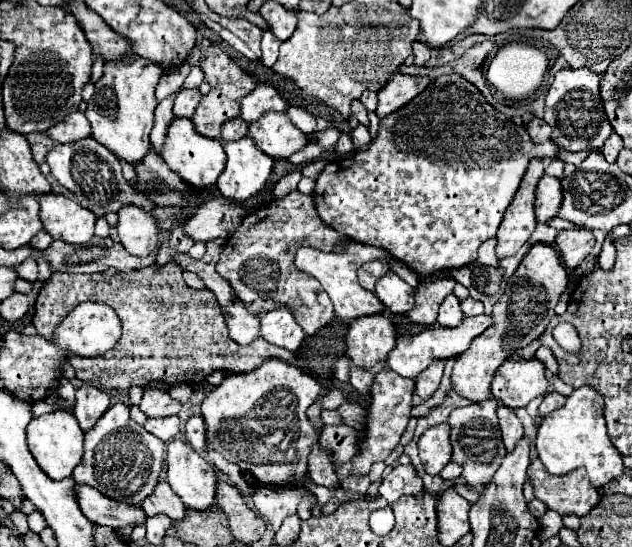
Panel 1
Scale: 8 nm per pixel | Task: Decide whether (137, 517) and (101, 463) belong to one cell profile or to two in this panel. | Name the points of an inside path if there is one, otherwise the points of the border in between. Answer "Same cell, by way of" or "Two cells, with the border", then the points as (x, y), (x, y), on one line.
Two cells, with the border (75, 482), (87, 484), (108, 498), (119, 500), (124, 502), (124, 504), (129, 503), (129, 505), (141, 507)

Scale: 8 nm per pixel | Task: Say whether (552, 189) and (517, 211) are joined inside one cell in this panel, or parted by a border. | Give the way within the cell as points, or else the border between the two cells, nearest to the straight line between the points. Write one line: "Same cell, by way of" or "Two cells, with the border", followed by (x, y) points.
Two cells, with the border (539, 223), (535, 215), (535, 193), (538, 182), (540, 181), (540, 178), (544, 176), (545, 173)

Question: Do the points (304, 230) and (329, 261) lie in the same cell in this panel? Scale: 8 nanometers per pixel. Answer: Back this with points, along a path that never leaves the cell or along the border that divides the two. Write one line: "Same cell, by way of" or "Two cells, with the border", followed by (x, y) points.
Two cells, with the border (334, 251), (323, 252), (322, 250), (317, 250), (316, 248), (303, 247), (296, 252), (295, 263)

